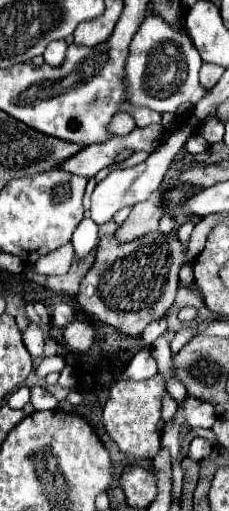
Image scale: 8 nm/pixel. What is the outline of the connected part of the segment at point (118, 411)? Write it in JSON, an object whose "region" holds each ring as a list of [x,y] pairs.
{"region":[[[164,374],[152,376],[148,382],[132,382],[132,386],[114,386],[110,390],[108,402],[104,406],[104,428],[108,436],[116,442],[122,454],[136,460],[152,460],[160,450],[160,434],[158,434],[158,422],[160,422],[160,410],[162,410],[162,398],[166,390]]]}

